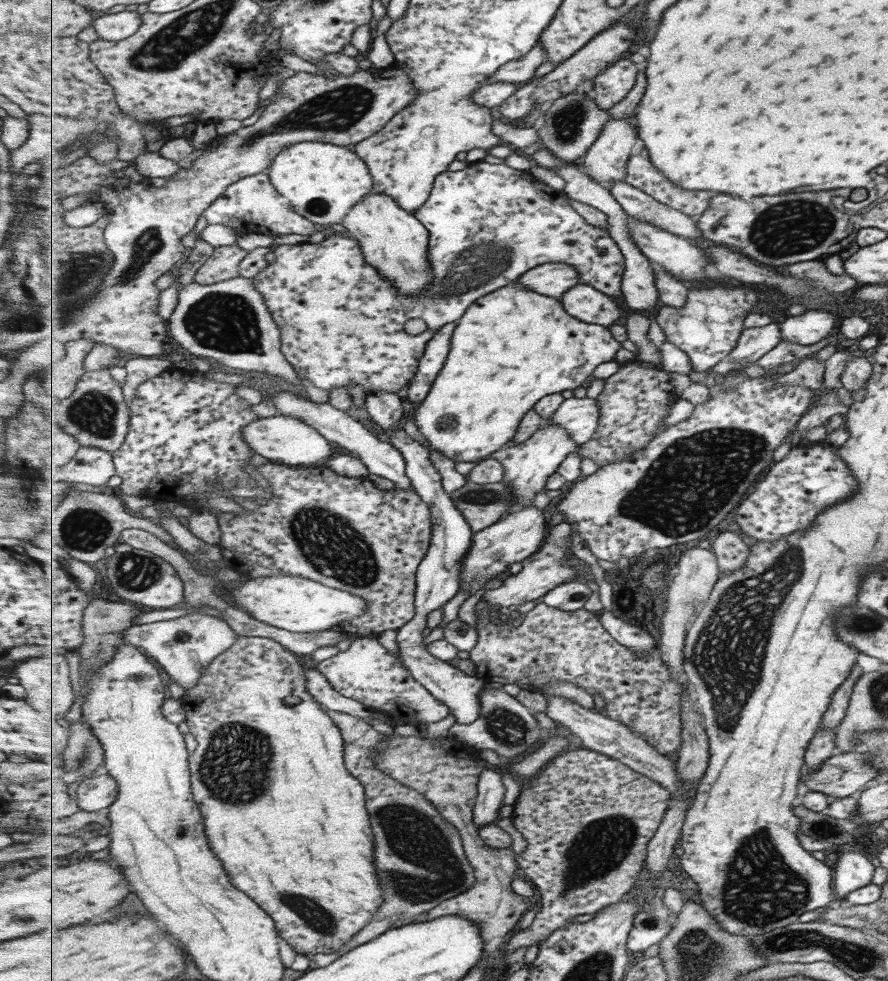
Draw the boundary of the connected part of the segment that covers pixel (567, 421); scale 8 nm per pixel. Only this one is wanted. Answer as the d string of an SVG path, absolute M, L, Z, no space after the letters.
M570 397L546 424L557 423L571 433L577 443L585 444L593 438L599 428L601 407L599 399Z

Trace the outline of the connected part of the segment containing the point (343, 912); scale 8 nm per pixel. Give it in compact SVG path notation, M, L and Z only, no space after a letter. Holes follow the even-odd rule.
M239 634L237 637L239 640L235 640L233 646L212 660L211 666L204 671L205 675L199 680L198 686L187 691L182 698L185 702L185 711L187 711L186 723L189 732L199 742L199 748L196 747L191 754L192 787L197 794L197 802L201 802L201 813L205 814L205 830L209 830L209 844L213 846L213 852L219 854L222 868L229 878L233 878L233 884L239 890L245 890L245 894L249 894L255 902L260 903L272 915L281 936L291 948L296 949L300 955L334 954L341 951L355 934L359 934L373 921L385 902L381 881L377 876L377 866L375 866L376 834L373 833L372 818L368 812L364 783L353 775L345 764L346 743L341 728L337 726L332 716L327 714L327 710L316 702L311 694L308 694L308 678L303 664L299 662L299 655L272 638ZM224 734L227 734L226 742L215 742L215 738ZM211 744L213 744L213 758L207 758Z

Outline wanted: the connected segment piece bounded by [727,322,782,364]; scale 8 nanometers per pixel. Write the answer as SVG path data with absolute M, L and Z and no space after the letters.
M773 322L763 328L747 328L739 339L735 352L727 360L740 364L756 363L771 352L782 341L779 322Z

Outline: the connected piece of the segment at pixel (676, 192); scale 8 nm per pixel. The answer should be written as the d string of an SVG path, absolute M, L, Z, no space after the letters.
M647 146L639 154L630 157L625 181L651 195L658 202L696 219L709 209L713 198L718 195L705 190L684 190L671 182L653 164Z

